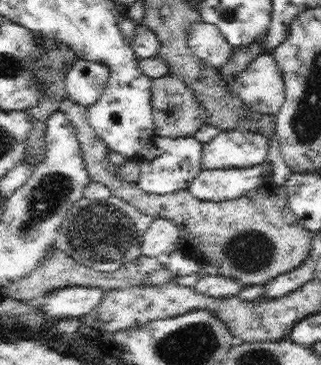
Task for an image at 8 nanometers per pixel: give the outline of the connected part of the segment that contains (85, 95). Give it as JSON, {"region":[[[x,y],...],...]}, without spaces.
{"region":[[[76,60],[65,77],[65,91],[74,103],[91,106],[103,93],[109,78],[107,65]]]}

